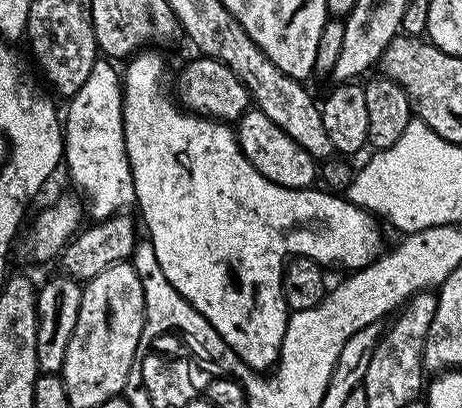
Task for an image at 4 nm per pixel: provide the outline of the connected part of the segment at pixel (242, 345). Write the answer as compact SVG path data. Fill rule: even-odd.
M140 51L134 54L126 62L126 65L128 64L127 73L125 71L122 74L124 139L131 164L133 183L136 185L135 205L137 210L139 209L140 215L143 216L148 231L151 232L149 240L153 251L157 251L157 263L161 263L161 271L165 271L165 279L169 279L169 283L173 283L173 287L177 287L180 295L193 308L201 311L201 315L205 315L205 319L209 319L209 323L213 323L217 335L221 335L221 339L225 339L225 343L229 343L231 350L243 360L248 370L260 371L259 369L267 368L270 370L278 362L289 316L289 310L283 298L283 266L293 257L313 257L316 259L348 257L351 260L350 268L352 270L363 269L366 265L372 265L385 249L383 237L379 234L377 223L379 221L374 216L369 215L367 210L354 205L346 196L336 195L326 188L290 189L265 179L265 175L261 175L261 171L257 171L257 167L253 167L253 163L249 163L249 159L245 159L239 146L236 130L232 126L231 129L227 126L230 124L219 119L201 117L190 111L184 111L180 102L176 98L176 102L171 98L171 93L167 90L166 85L167 65L159 53L162 52Z

